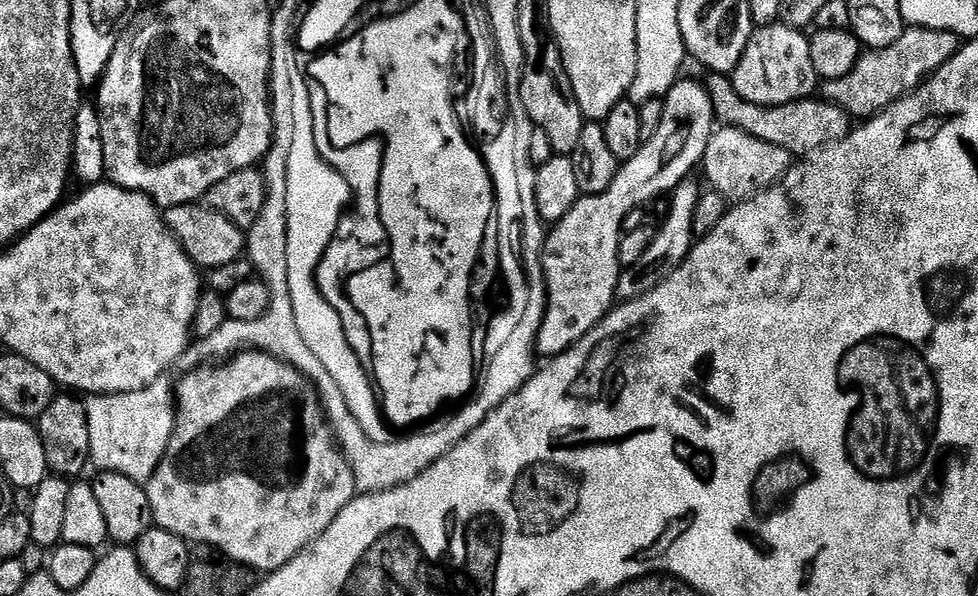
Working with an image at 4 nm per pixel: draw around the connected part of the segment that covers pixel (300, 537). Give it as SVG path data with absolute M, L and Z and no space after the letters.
M245 350L227 362L217 363L215 366L196 366L191 369L189 376L184 376L174 388L176 398L176 425L174 434L168 443L166 454L162 462L148 479L147 489L150 498L150 510L155 527L170 530L170 534L178 534L178 538L191 542L193 545L209 544L219 552L225 552L231 560L237 560L260 574L276 572L286 562L293 560L299 552L306 550L329 528L338 518L338 514L356 499L356 476L348 464L337 444L336 435L328 422L328 416L321 400L321 393L315 384L299 372L292 364L287 364L278 356L271 356L268 352Z

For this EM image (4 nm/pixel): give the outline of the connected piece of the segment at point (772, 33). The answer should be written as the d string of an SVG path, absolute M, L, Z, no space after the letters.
M777 22L757 27L730 79L738 94L746 102L777 108L795 100L806 100L818 88L818 77L814 70L814 58L810 58L810 39L801 29Z

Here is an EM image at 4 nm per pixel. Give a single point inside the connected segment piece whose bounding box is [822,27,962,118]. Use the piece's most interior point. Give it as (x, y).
(882, 76)

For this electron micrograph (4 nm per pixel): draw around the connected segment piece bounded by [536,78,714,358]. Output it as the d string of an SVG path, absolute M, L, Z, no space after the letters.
M681 78L677 80L676 85L673 86L667 96L663 97L664 109L662 110L662 126L658 126L658 134L654 134L654 138L650 138L646 141L643 148L635 156L633 160L623 161L622 167L619 172L616 173L614 182L610 186L610 190L606 190L602 194L597 196L586 196L581 195L580 199L577 200L576 205L570 210L570 214L566 214L566 218L562 218L557 222L551 229L552 232L548 236L548 241L544 244L544 257L542 257L542 263L544 266L544 286L548 290L548 305L544 311L544 321L540 327L540 333L536 339L536 352L539 353L541 357L551 358L553 356L560 356L567 348L572 348L578 341L581 340L590 330L594 330L596 325L612 311L614 307L614 301L616 300L616 287L620 281L622 275L622 265L620 263L620 238L622 233L625 231L626 223L624 224L624 219L631 214L632 208L640 208L643 204L648 204L651 200L656 200L660 195L671 194L674 189L677 188L683 182L683 180L689 179L693 175L692 171L697 171L698 165L704 159L704 151L706 146L710 142L712 133L714 131L714 117L712 115L712 103L708 97L707 87L703 83L700 84L696 80L687 80L687 78Z

